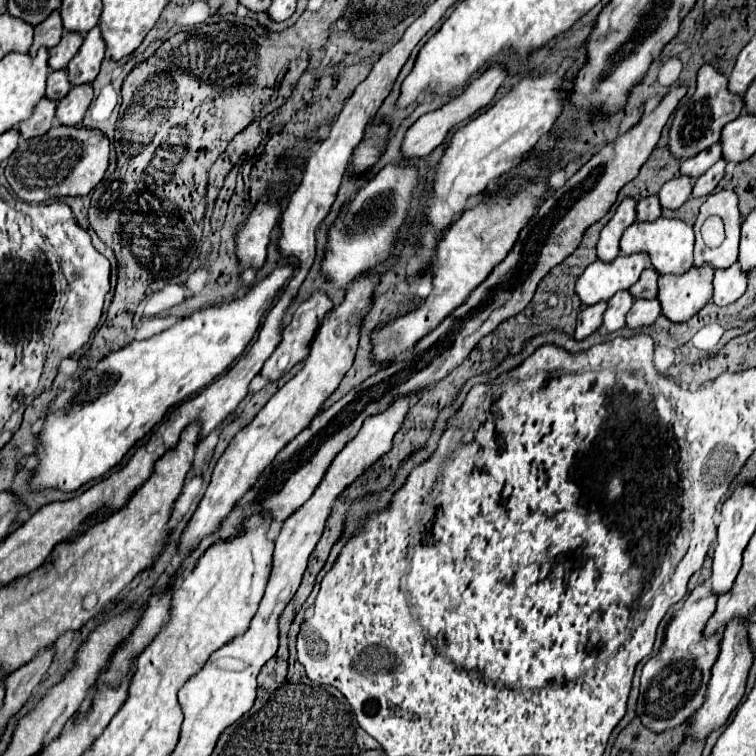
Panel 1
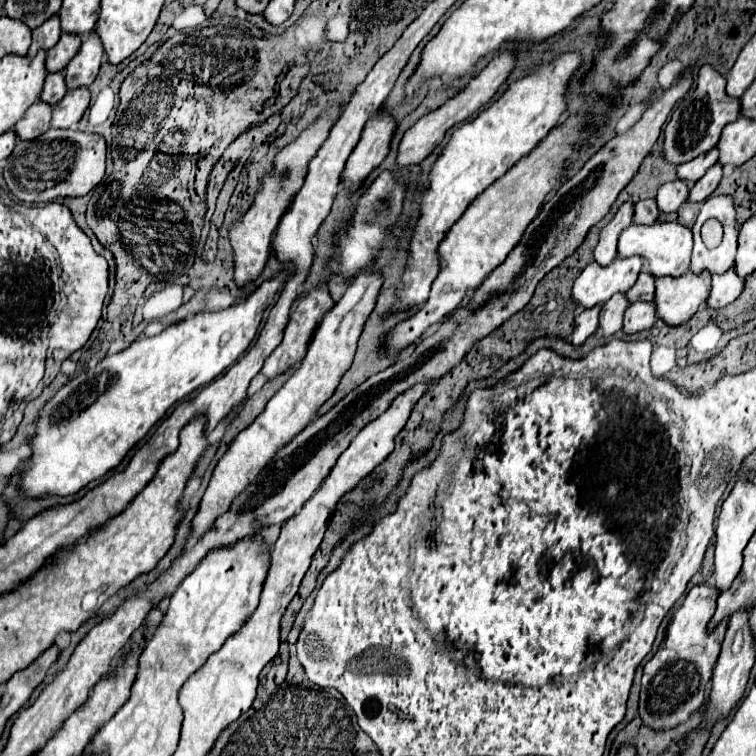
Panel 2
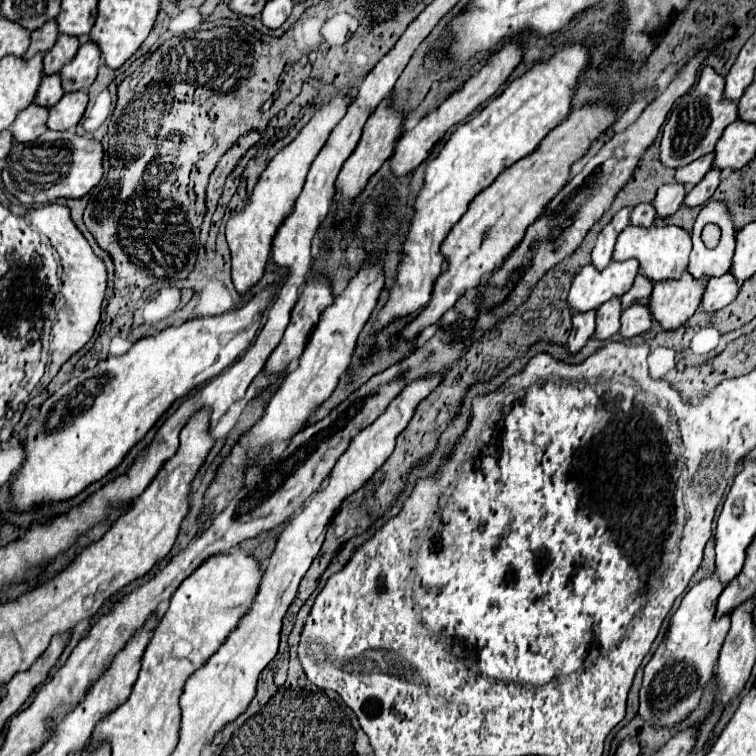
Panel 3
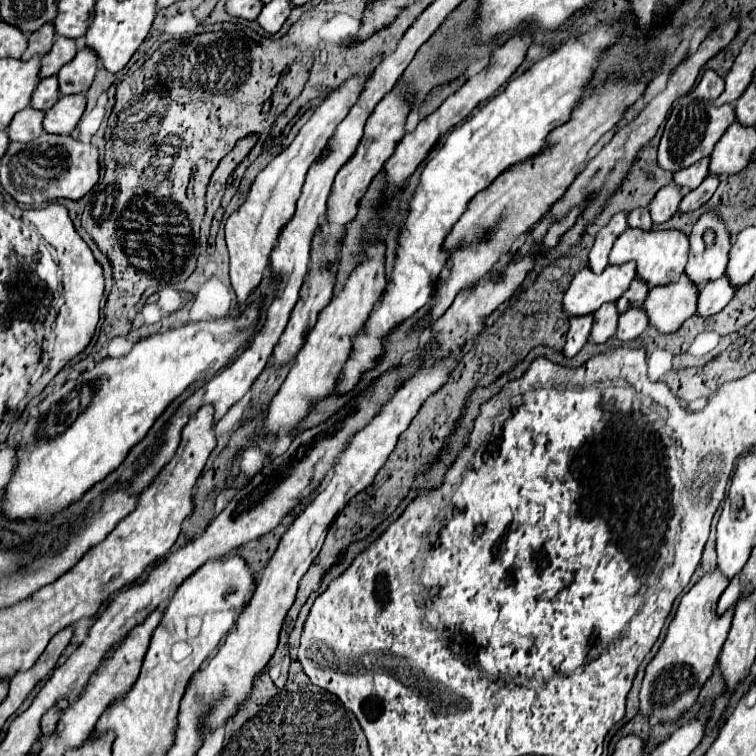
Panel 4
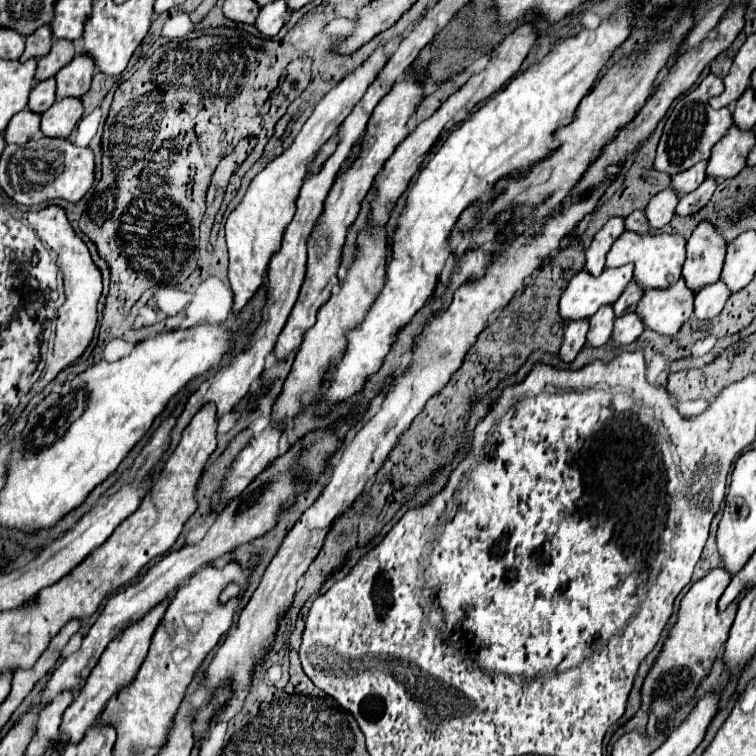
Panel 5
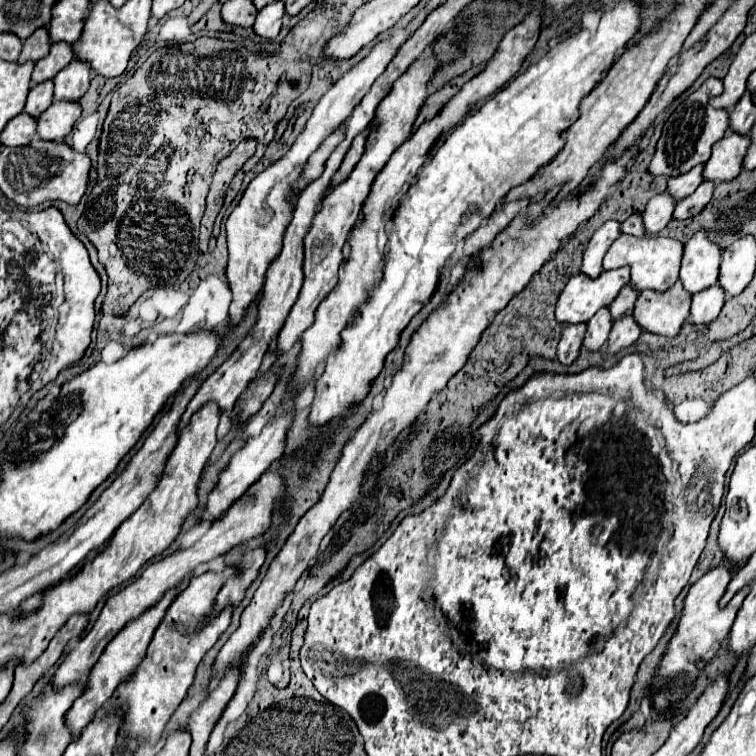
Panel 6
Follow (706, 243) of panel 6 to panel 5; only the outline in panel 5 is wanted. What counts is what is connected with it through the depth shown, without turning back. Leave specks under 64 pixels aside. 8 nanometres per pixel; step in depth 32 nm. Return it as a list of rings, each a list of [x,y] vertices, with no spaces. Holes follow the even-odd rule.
[[[698,224],[696,230],[692,232],[690,240],[686,242],[686,262],[682,266],[682,278],[686,282],[686,286],[692,292],[698,292],[700,288],[714,284],[716,280],[720,280],[720,272],[722,264],[724,264],[724,254],[726,254],[726,242],[722,240],[720,232],[716,228],[712,228],[712,224]]]

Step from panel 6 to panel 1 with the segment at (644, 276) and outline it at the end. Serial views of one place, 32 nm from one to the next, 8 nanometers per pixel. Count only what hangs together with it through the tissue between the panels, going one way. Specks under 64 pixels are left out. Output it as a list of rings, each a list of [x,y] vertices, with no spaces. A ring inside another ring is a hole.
[[[658,218],[654,222],[634,222],[628,226],[620,238],[622,254],[646,252],[650,258],[650,268],[660,274],[684,274],[692,268],[692,248],[694,248],[694,230],[678,218]]]

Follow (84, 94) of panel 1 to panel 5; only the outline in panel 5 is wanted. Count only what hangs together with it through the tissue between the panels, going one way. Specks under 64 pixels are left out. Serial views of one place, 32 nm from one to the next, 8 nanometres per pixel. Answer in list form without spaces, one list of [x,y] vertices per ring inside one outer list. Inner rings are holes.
[[[80,98],[56,100],[40,118],[40,132],[48,138],[66,138],[82,116]]]

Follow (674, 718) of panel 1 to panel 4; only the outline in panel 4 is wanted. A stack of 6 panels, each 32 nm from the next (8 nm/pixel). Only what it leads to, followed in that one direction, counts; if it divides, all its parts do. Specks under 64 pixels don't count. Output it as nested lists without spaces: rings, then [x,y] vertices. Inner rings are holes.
[[[714,570],[700,578],[682,596],[682,602],[668,628],[662,648],[646,668],[646,676],[640,690],[640,712],[644,716],[654,718],[658,722],[674,722],[684,710],[696,704],[698,692],[702,684],[710,678],[732,624],[734,608],[730,608],[722,616],[716,614],[716,602],[726,590],[728,582],[730,580],[724,580],[724,576],[720,576],[720,570]]]

